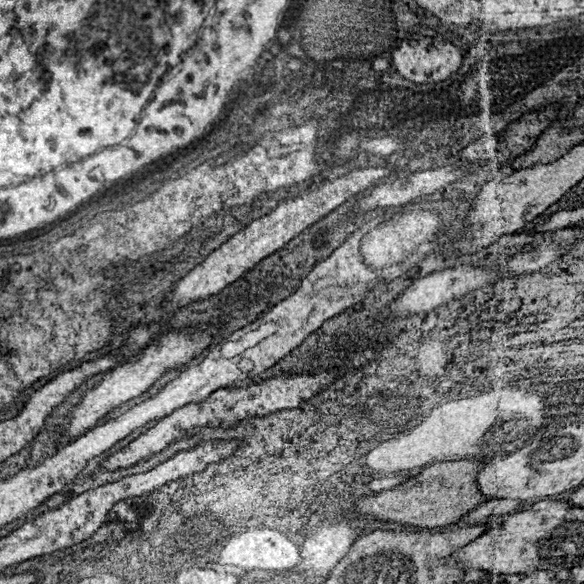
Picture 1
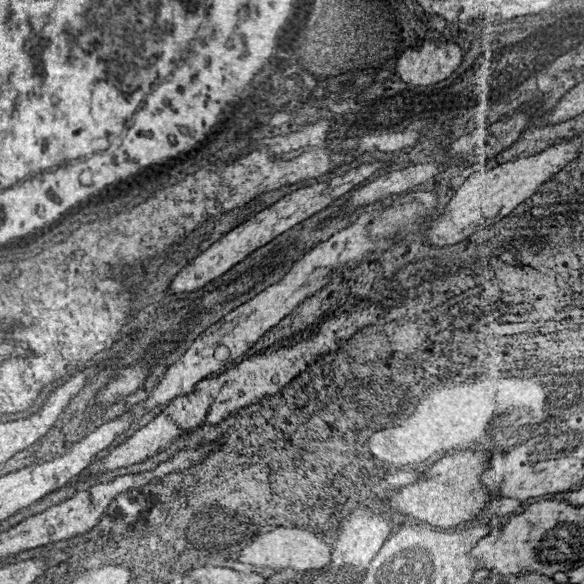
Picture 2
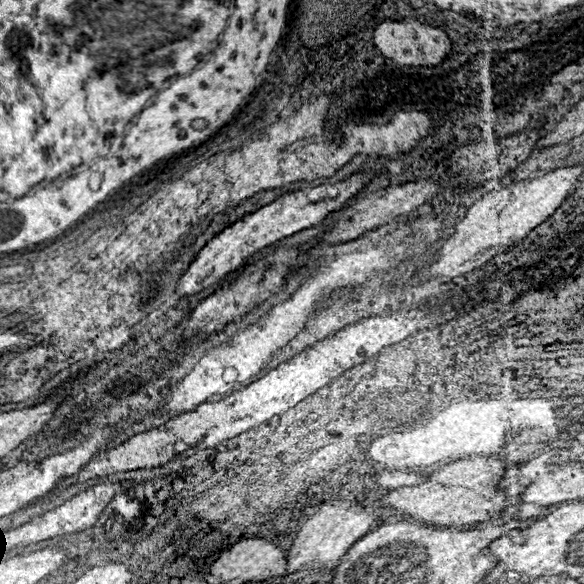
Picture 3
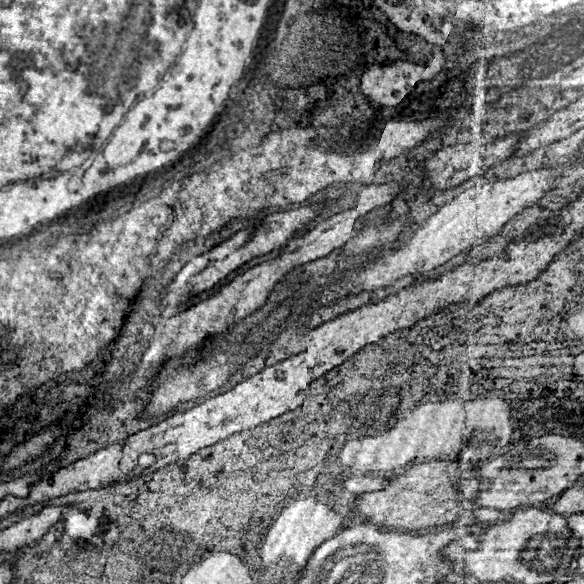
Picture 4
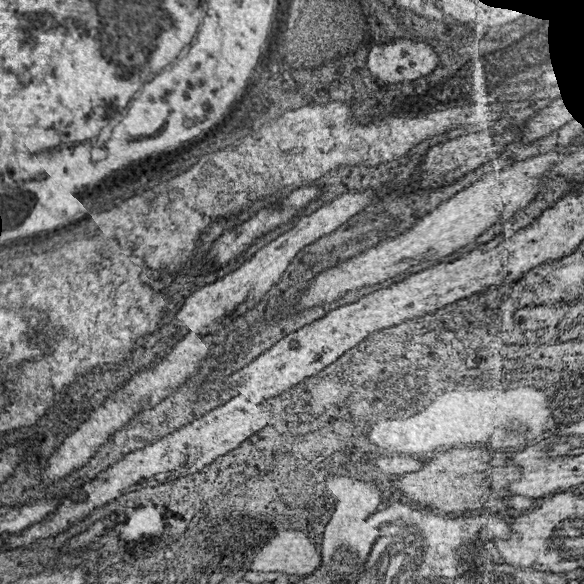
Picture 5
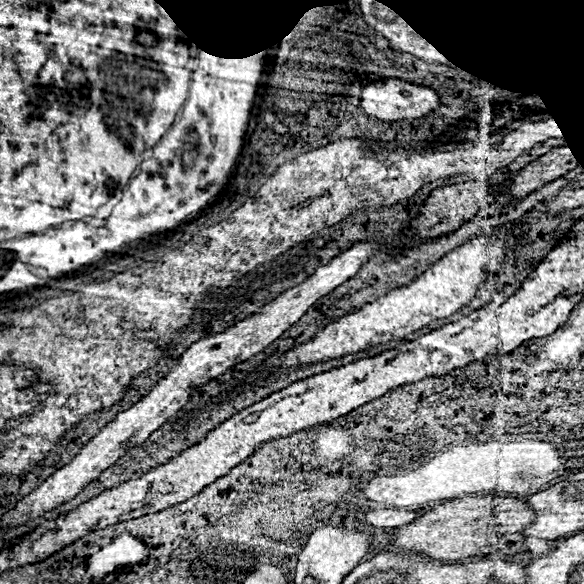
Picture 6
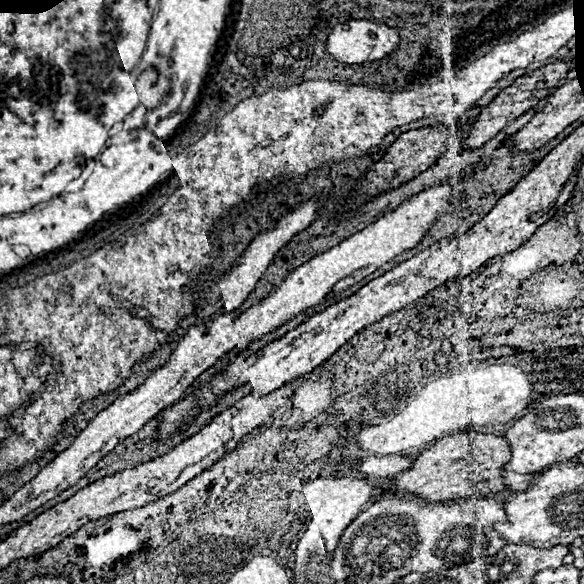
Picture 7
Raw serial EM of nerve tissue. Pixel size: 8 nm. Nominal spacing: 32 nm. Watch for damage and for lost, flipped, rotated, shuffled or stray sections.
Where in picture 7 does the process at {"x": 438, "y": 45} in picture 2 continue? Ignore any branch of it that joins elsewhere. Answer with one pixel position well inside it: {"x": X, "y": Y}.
{"x": 353, "y": 42}

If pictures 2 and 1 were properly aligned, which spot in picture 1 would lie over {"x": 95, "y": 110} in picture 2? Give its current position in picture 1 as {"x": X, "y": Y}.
{"x": 102, "y": 111}

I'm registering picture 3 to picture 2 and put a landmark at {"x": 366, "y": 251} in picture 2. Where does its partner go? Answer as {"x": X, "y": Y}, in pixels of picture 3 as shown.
{"x": 378, "y": 276}

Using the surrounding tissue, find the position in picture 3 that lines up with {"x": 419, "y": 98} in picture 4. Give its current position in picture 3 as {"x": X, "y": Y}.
{"x": 424, "y": 84}

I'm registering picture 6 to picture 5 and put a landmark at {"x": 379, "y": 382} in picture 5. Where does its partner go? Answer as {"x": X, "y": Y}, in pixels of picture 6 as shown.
{"x": 386, "y": 438}

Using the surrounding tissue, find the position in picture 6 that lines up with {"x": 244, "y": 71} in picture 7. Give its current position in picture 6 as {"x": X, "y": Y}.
{"x": 279, "y": 132}

